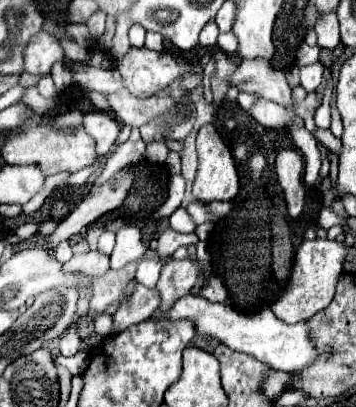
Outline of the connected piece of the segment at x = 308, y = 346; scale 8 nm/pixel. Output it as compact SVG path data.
M186 295L186 297L180 297L172 309L154 311L152 319L154 321L170 321L170 323L188 319L194 325L196 335L214 337L234 351L252 355L258 361L264 361L270 367L288 371L288 373L302 371L318 359L318 351L316 351L318 347L314 345L314 339L310 337L308 321L288 325L282 319L278 319L270 309L260 309L254 315L242 315L242 313L236 313L226 303L210 303L208 299L204 299L200 295Z

